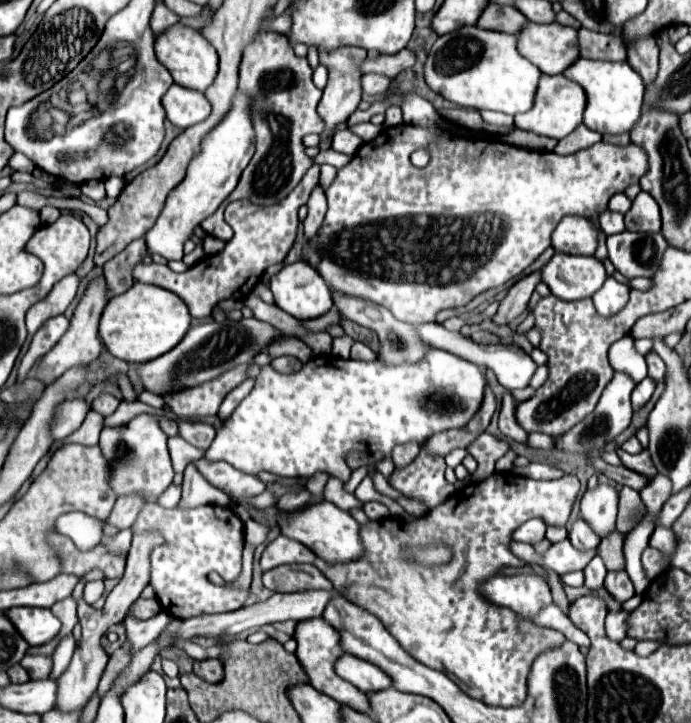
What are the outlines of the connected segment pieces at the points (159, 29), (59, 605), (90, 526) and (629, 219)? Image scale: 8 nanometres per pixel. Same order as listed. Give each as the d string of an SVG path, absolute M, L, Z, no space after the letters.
M156 4L154 12L152 12L152 20L150 20L150 28L154 32L154 36L160 36L166 28L174 26L180 18L174 16L174 12L170 12L164 4Z
M72 596L66 598L66 600L60 600L60 602L56 602L52 606L52 612L62 620L62 632L58 634L58 640L60 640L62 636L70 634L72 628L74 628L74 624L78 622L78 616L76 616L76 600Z
M70 512L70 514L62 514L56 520L56 530L68 538L74 540L74 544L80 550L90 550L100 542L102 536L102 528L106 522L96 520L88 514L82 512Z
M640 192L632 208L624 216L626 220L626 230L630 232L660 232L662 218L660 218L660 208L656 200L648 192Z

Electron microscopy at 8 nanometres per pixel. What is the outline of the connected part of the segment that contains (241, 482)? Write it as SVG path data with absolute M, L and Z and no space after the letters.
M202 458L202 460L196 460L194 464L202 474L206 474L206 480L210 480L210 484L226 490L234 500L244 500L246 496L256 496L266 490L266 484L258 480L258 476L240 472L226 462L208 464L208 460Z

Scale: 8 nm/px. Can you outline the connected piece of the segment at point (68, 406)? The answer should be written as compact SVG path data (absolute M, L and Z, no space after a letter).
M66 400L66 404L58 410L58 420L54 420L54 438L62 440L80 428L88 414L88 406L84 400Z

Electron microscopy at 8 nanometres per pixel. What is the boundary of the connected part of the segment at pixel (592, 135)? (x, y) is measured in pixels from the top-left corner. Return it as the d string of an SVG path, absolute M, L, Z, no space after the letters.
M580 124L580 128L576 128L570 136L566 136L566 140L558 142L554 152L556 154L574 154L578 150L594 146L600 140L602 140L602 134L598 134L598 132L590 130L590 128L586 128L584 124Z

